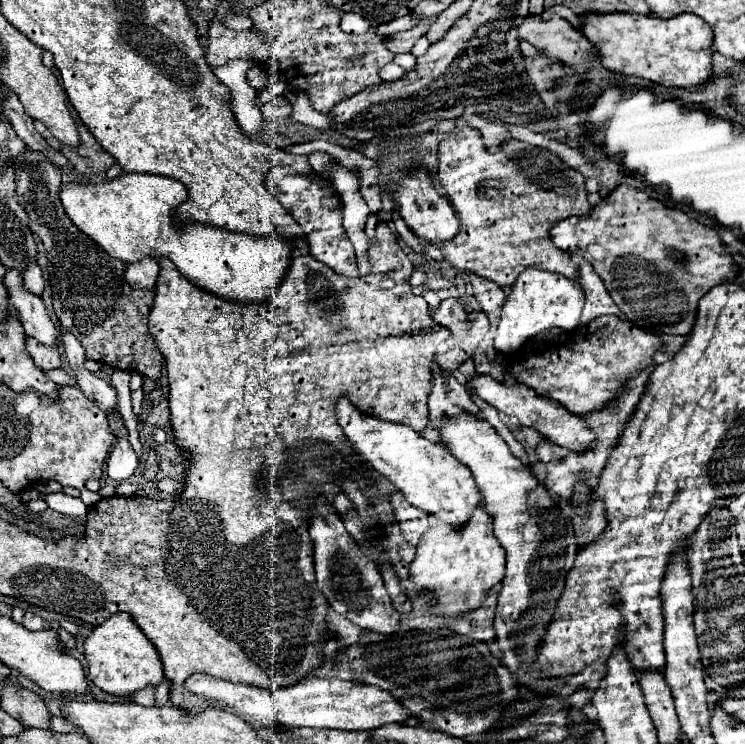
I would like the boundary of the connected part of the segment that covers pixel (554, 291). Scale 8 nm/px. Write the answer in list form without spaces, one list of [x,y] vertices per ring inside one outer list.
[[[526,268],[514,282],[512,292],[504,302],[494,346],[498,352],[506,356],[516,356],[528,340],[532,340],[542,332],[548,332],[552,328],[560,328],[564,332],[576,332],[580,328],[582,306],[584,306],[584,292],[574,280],[538,268]]]

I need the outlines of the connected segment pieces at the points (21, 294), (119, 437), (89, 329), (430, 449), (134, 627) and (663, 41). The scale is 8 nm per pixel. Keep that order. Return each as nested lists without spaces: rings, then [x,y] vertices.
[[[8,270],[4,276],[4,284],[10,294],[10,304],[16,306],[20,312],[26,336],[36,338],[40,344],[48,348],[58,346],[56,324],[52,322],[42,298],[26,292],[26,288],[22,286],[22,274],[16,270]]]
[[[114,408],[112,412],[106,412],[108,416],[108,424],[110,424],[110,430],[112,434],[116,436],[116,446],[108,458],[108,476],[116,482],[122,482],[122,480],[128,480],[136,468],[138,468],[138,458],[132,450],[132,444],[128,440],[128,430],[126,430],[126,424],[122,420],[122,414]]]
[[[26,150],[18,156],[16,186],[18,202],[28,210],[30,216],[30,230],[46,246],[46,274],[52,286],[54,314],[58,322],[70,330],[76,340],[80,340],[88,360],[96,360],[118,370],[144,374],[156,380],[158,386],[150,398],[152,404],[158,404],[162,400],[160,370],[164,366],[164,356],[148,332],[148,314],[154,304],[154,292],[142,292],[126,284],[126,264],[106,254],[66,216],[60,202],[62,170],[44,158],[44,154]]]
[[[348,398],[338,400],[336,412],[338,424],[342,426],[346,438],[356,446],[362,460],[378,474],[388,478],[394,486],[398,486],[412,506],[424,510],[426,514],[438,514],[444,524],[456,530],[464,528],[470,522],[474,510],[482,506],[482,496],[476,488],[470,468],[460,464],[460,460],[456,460],[446,448],[428,442],[410,426],[360,414],[356,408],[352,408]]]
[[[114,614],[96,626],[84,642],[84,656],[90,668],[90,682],[112,696],[124,698],[138,690],[144,690],[150,684],[158,686],[164,680],[162,660],[156,646],[146,640],[144,632],[128,614]]]
[[[586,14],[580,20],[584,22],[582,34],[600,52],[602,66],[612,72],[684,90],[698,90],[714,78],[714,32],[696,14],[682,14],[670,20],[640,14]]]

